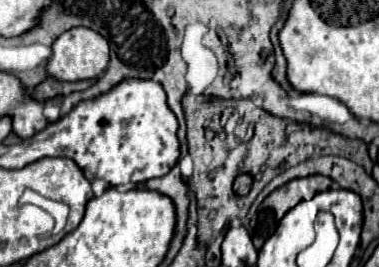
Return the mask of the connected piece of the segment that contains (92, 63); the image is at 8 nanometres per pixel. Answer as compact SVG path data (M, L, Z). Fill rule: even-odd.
M73 28L53 42L53 54L47 64L47 74L61 82L77 82L97 78L109 64L109 42L105 36L91 28Z

